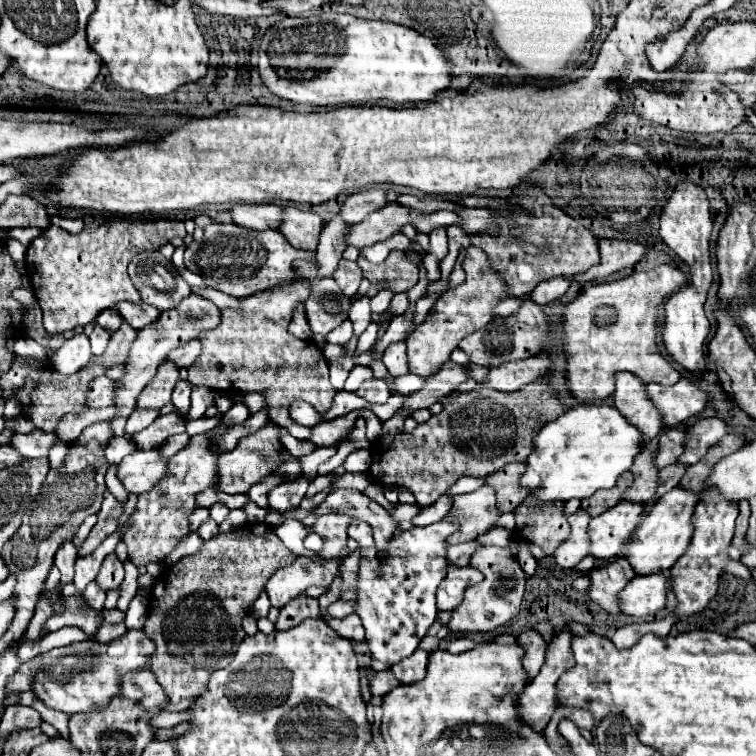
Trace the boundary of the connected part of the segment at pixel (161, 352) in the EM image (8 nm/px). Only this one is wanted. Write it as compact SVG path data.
M188 295L184 301L180 301L174 309L162 313L162 317L154 323L154 325L146 325L142 331L138 331L136 341L130 347L130 353L126 357L126 373L116 381L116 395L114 395L114 405L118 407L116 419L128 419L130 413L136 407L136 397L140 395L142 387L146 383L150 383L150 379L154 379L154 371L158 369L160 363L166 361L166 355L192 341L194 335L198 335L198 331L206 331L208 327L216 327L218 325L218 309L214 303L210 303L204 297L198 295Z

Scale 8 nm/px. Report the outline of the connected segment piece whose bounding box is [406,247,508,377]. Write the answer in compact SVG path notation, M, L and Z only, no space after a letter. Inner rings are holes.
M478 247L466 249L464 271L466 271L466 283L444 293L432 307L426 321L406 339L410 373L420 377L434 375L434 371L438 371L438 367L442 367L442 363L450 359L450 353L458 347L460 339L486 327L486 323L492 321L492 309L500 303L500 299L508 297L506 283L502 283L502 277L496 271L490 271L486 253L480 251Z

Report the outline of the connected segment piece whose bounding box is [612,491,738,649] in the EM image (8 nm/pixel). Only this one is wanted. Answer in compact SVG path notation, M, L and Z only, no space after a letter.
M708 491L708 499L704 503L696 505L696 511L694 511L694 517L692 517L692 525L694 525L692 543L690 543L686 555L682 555L682 559L678 559L678 563L668 573L668 577L672 581L672 591L674 591L676 601L678 601L676 609L664 619L656 619L656 621L648 621L648 623L634 623L634 625L626 625L626 627L616 629L612 641L618 649L632 647L646 633L668 635L674 623L678 623L684 617L698 615L700 611L704 611L708 607L708 603L714 599L714 595L718 591L720 577L726 571L730 571L730 567L734 563L728 555L728 545L734 537L736 517L738 517L738 505L722 499L722 495L718 495L716 491Z

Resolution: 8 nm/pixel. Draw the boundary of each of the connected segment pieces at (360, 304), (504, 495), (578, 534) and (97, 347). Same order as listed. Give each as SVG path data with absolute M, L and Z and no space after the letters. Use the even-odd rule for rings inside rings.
M360 299L354 301L350 307L350 317L348 317L354 325L354 335L360 337L364 333L364 329L370 325L372 321L372 313L370 313L370 299Z
M508 463L502 467L502 471L494 471L486 477L486 485L496 491L496 505L500 513L510 513L526 501L526 491L518 487L518 479L524 469L524 463Z
M578 509L574 515L568 517L568 523L570 523L570 537L554 553L556 565L564 569L576 567L588 555L588 547L590 547L590 539L588 539L590 517L586 515L586 511Z
M94 325L94 331L90 333L90 345L92 345L92 353L94 355L102 355L102 351L106 351L110 341L110 333L102 331L102 327Z

